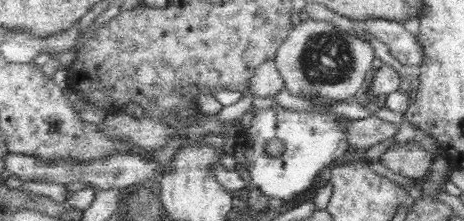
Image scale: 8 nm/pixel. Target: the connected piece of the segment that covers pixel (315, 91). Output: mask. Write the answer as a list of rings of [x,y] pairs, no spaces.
[[[304,19],[289,33],[274,57],[283,87],[301,98],[323,98],[329,101],[353,100],[365,83],[365,75],[373,67],[373,47],[351,33],[340,31],[327,21]]]

